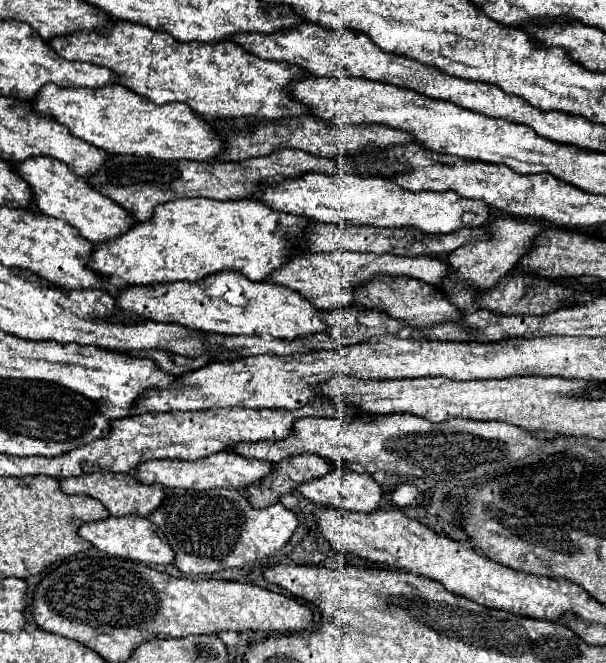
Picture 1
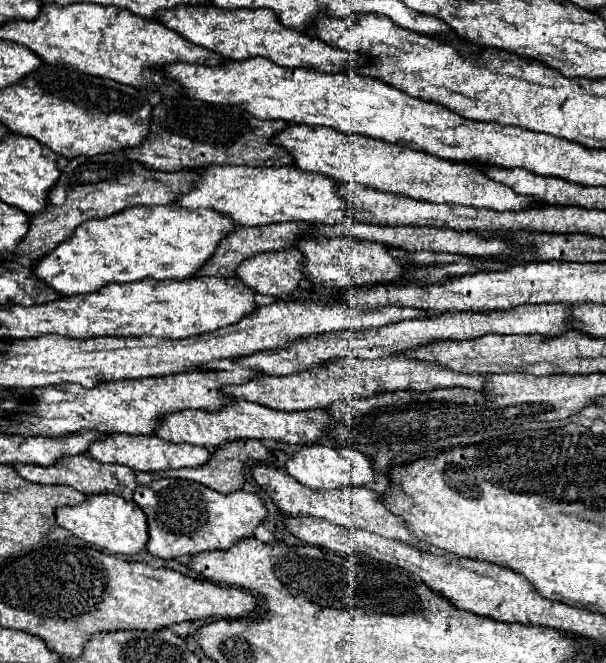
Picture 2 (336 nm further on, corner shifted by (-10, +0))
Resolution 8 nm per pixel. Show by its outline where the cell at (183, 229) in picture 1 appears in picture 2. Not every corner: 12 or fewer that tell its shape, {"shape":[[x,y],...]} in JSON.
{"shape":[[130,207],[32,265],[62,295],[186,279],[232,219]]}

